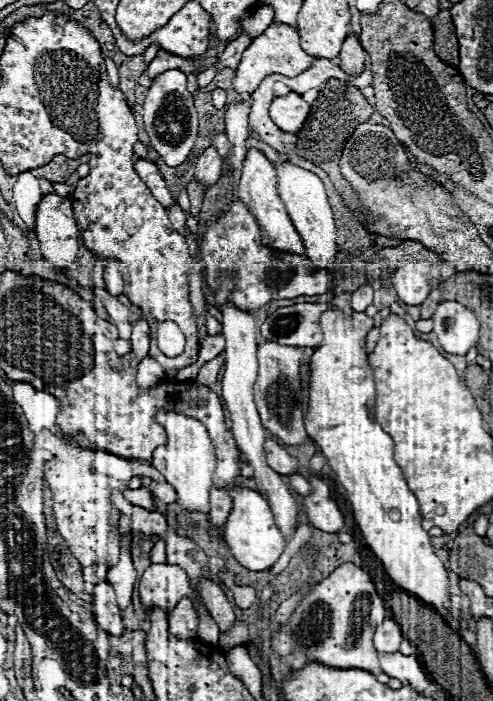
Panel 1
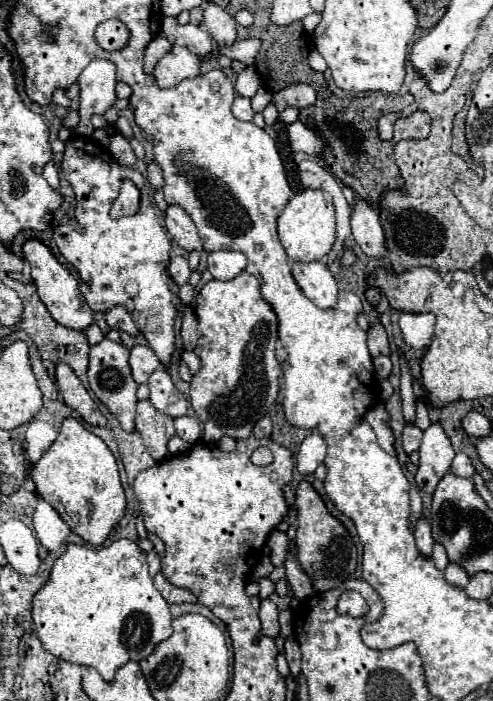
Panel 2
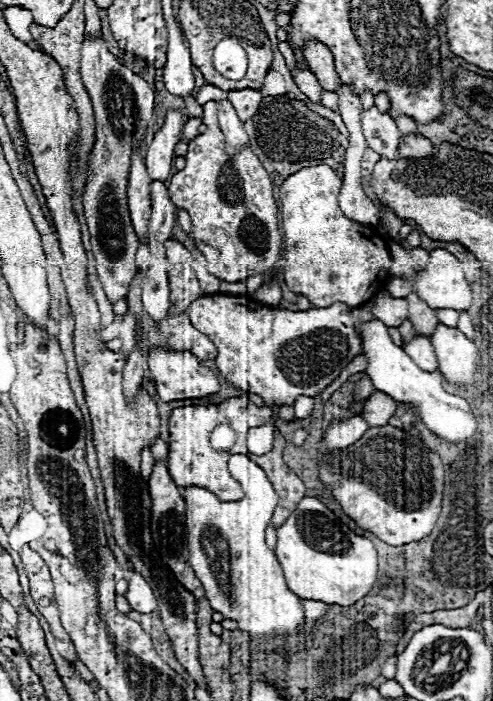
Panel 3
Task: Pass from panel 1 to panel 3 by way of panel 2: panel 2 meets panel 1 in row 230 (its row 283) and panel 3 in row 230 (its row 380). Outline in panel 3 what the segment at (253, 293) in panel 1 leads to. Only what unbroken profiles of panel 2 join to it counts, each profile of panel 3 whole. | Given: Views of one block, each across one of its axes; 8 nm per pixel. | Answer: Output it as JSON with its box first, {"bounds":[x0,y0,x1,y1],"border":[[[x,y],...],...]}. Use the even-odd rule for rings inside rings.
{"bounds":[170,104,282,282],"border":[[[204,104],[204,124],[208,132],[188,142],[186,168],[170,178],[170,200],[176,208],[188,210],[192,216],[192,238],[206,258],[210,274],[224,282],[242,282],[256,272],[270,270],[282,248],[278,228],[276,202],[268,172],[250,148],[236,156],[228,156],[225,138],[218,124],[218,104]]]}

